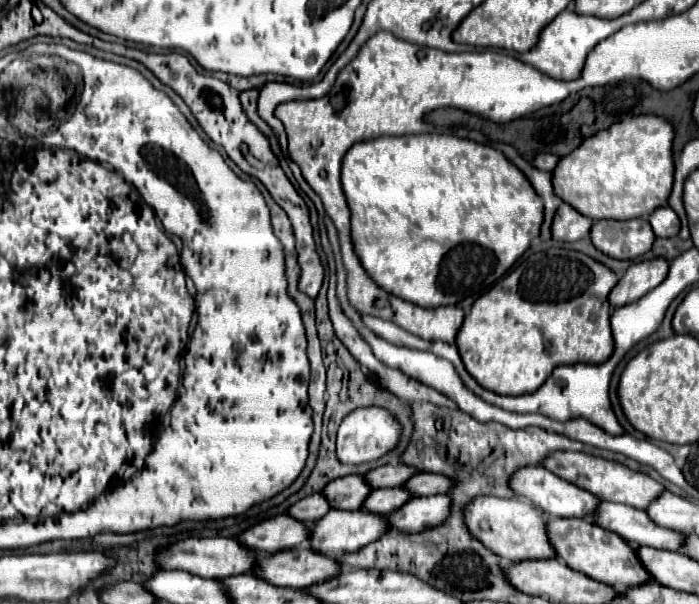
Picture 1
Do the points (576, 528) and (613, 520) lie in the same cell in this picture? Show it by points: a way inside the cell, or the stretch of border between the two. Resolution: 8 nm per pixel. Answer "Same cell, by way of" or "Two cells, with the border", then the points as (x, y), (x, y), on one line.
Two cells, with the border (593, 520), (597, 525), (602, 525), (605, 529), (618, 533), (632, 546), (637, 547)

